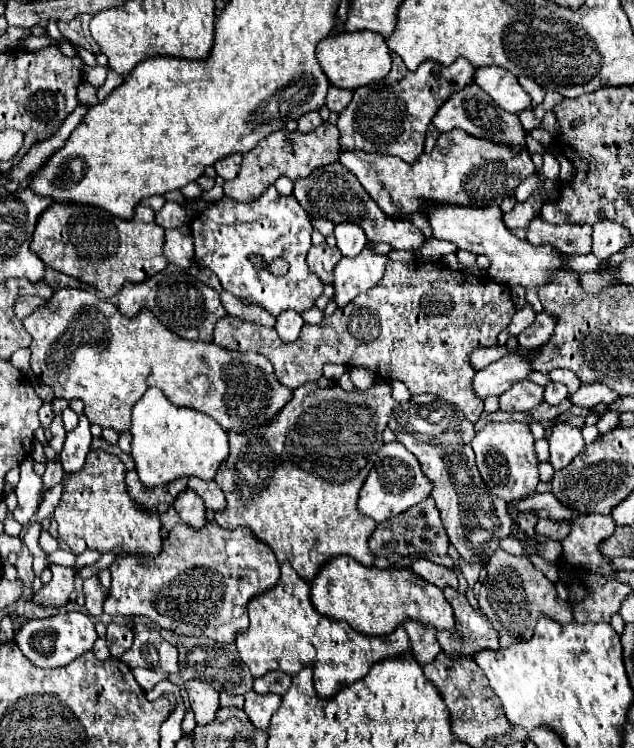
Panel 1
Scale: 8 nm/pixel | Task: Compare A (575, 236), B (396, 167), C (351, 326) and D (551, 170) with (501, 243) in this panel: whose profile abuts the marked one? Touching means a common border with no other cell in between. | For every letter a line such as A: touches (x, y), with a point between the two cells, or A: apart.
A: touches (546, 245)
B: touches (459, 205)
C: touches (498, 281)
D: apart

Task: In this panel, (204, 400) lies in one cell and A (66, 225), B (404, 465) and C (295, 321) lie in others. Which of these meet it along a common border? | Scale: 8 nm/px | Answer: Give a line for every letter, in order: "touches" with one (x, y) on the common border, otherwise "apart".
A: touches (99, 294)
B: apart
C: apart

